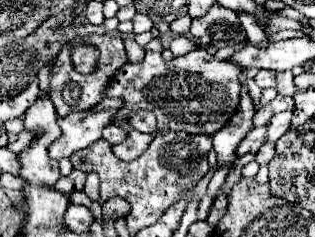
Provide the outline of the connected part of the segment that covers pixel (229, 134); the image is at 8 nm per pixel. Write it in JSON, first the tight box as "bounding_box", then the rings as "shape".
{"bounding_box":[212,87,256,169],"shape":[[[242,87],[242,99],[238,105],[238,111],[234,113],[234,119],[230,119],[230,123],[226,123],[226,127],[222,127],[222,131],[218,131],[218,135],[212,137],[214,151],[218,155],[220,165],[228,165],[232,169],[236,161],[236,147],[246,137],[246,133],[252,129],[254,111],[256,107],[248,95],[248,89]]]}

